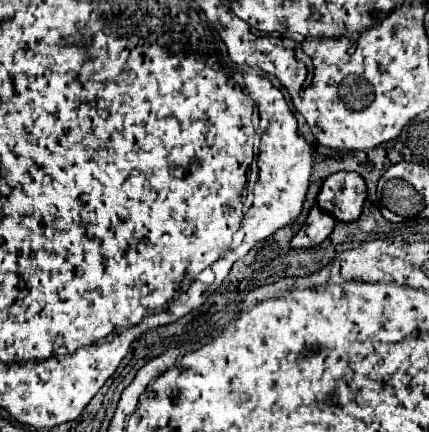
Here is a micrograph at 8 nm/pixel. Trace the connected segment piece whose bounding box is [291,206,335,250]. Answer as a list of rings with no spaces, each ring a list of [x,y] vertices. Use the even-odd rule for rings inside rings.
[[[313,206],[301,230],[293,236],[291,248],[305,248],[305,250],[315,248],[331,234],[333,226],[335,226],[335,220],[331,218],[331,214],[321,212],[319,206]]]

